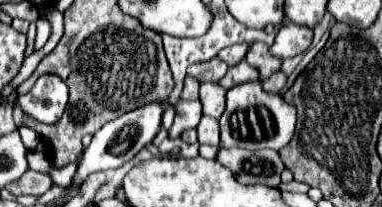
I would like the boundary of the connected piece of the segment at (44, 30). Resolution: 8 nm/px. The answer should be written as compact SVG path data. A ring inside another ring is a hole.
M45 18L37 20L35 24L37 24L37 36L35 36L35 48L33 50L39 50L39 48L43 48L43 44L47 42L47 38L51 34L51 26L49 26L49 22Z

